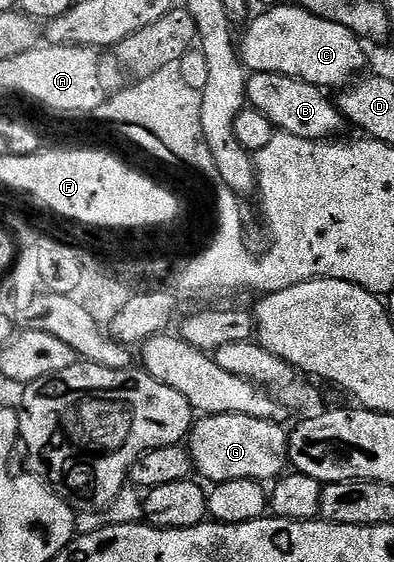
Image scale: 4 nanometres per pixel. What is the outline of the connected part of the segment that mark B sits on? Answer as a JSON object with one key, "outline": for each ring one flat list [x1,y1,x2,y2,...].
{"outline":[[254,73,247,81,247,102,256,107,282,134,301,137,302,139,330,140,345,127,345,120,338,106,326,90,314,87,293,77,281,73]]}

